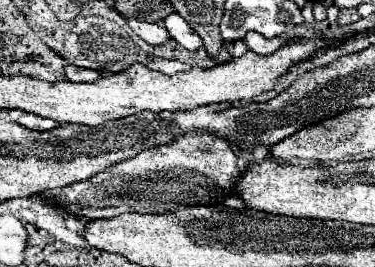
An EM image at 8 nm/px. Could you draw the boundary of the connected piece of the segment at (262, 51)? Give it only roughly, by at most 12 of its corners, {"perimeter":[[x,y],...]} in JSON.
{"perimeter":[[248,31],[242,41],[258,55],[270,55],[286,43],[284,37],[264,37]]}

